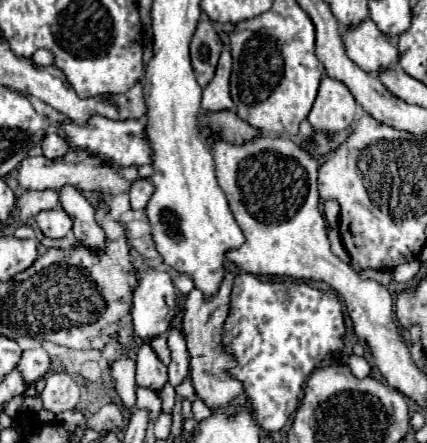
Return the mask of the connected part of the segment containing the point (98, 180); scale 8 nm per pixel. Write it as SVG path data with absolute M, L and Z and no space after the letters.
M68 151L66 155L58 159L46 159L46 157L26 157L18 165L18 183L22 189L28 191L44 191L44 189L58 189L66 183L82 189L82 191L98 191L104 195L116 195L120 191L130 189L130 183L124 181L118 175L118 169L106 167L100 163L100 159L88 159L84 153L78 151Z

